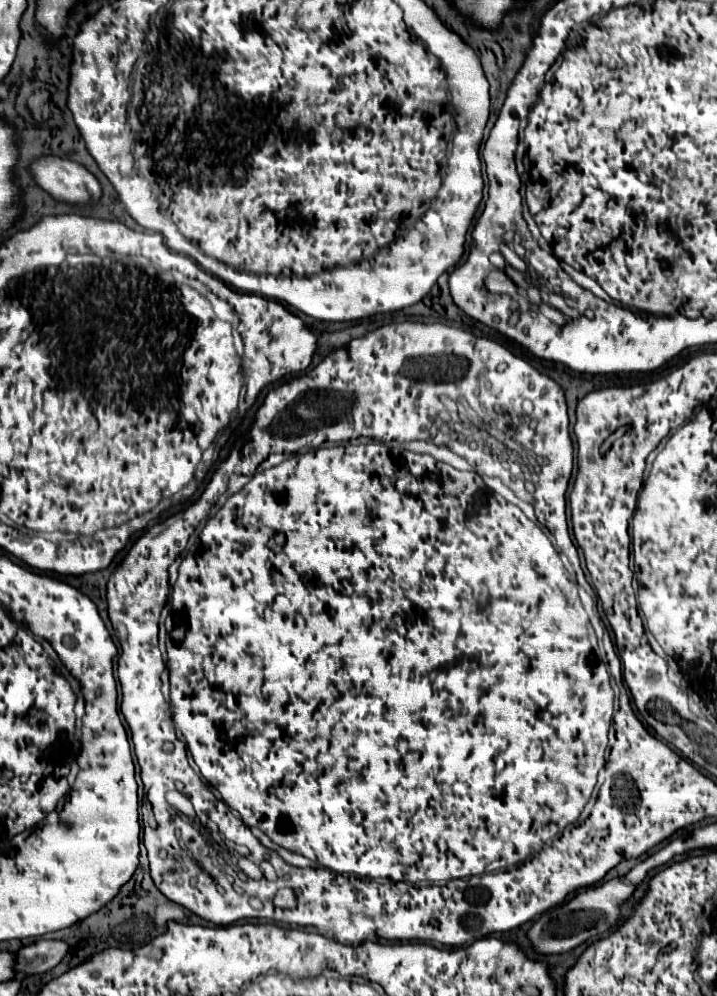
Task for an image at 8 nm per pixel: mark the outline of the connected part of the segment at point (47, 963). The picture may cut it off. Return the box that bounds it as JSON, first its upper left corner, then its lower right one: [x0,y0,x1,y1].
[17,939,69,975]

